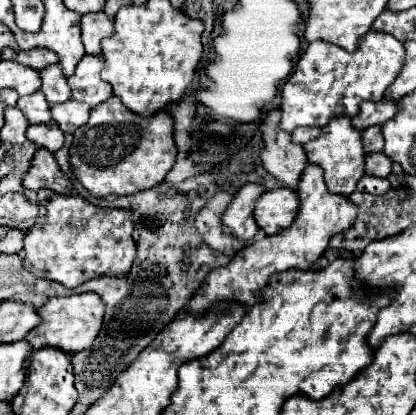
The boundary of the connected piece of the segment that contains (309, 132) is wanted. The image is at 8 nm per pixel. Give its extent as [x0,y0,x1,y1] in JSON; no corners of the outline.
[292,127,320,143]

